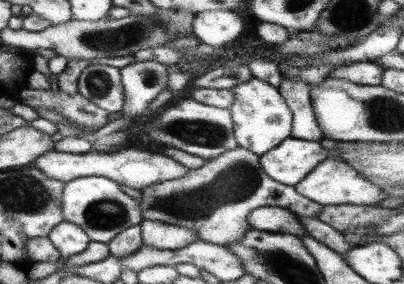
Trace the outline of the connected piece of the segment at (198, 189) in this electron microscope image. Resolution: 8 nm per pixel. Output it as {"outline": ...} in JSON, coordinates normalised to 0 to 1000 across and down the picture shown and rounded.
{"outline":[[[579,518],[540,553],[505,563],[490,595],[470,595],[455,623],[426,630],[349,665],[344,715],[354,771],[374,771],[485,820],[490,849],[564,866],[619,810],[614,754],[636,729],[683,725],[710,736],[735,764],[777,764],[795,722],[748,694],[723,655],[676,637],[649,602],[641,553],[611,525]]]}

